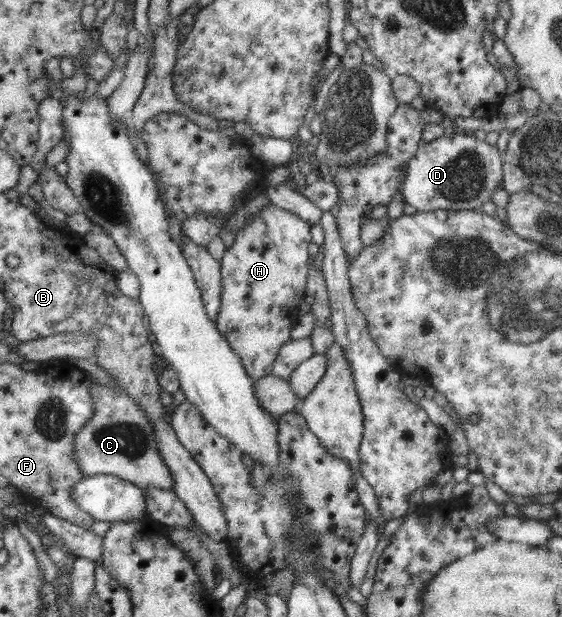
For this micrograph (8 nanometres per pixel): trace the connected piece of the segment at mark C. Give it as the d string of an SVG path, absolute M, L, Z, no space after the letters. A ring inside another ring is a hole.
M96 380L92 382L90 392L95 412L85 428L77 432L73 442L83 475L111 474L143 489L155 487L171 491L174 485L171 470L158 453L155 429L143 409L129 396Z

